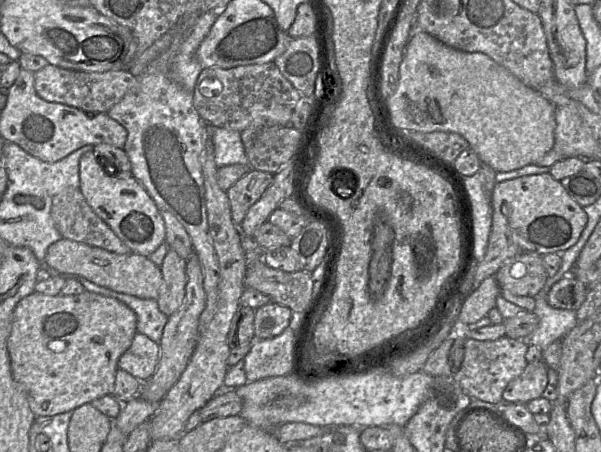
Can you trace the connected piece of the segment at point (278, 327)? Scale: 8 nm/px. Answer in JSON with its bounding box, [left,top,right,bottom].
[254,302,293,339]

